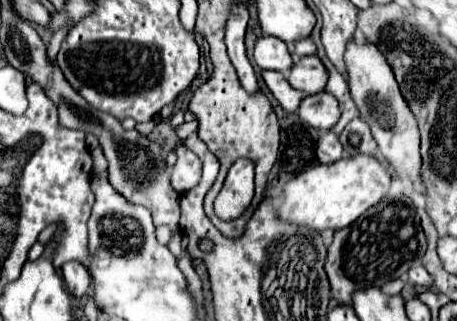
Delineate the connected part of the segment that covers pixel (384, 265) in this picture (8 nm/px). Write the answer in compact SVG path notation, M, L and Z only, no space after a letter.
M385 197L353 225L335 231L327 251L325 271L331 283L331 297L339 305L351 305L353 293L367 287L381 287L393 279L407 277L413 265L419 265L427 249L427 237L409 197Z

